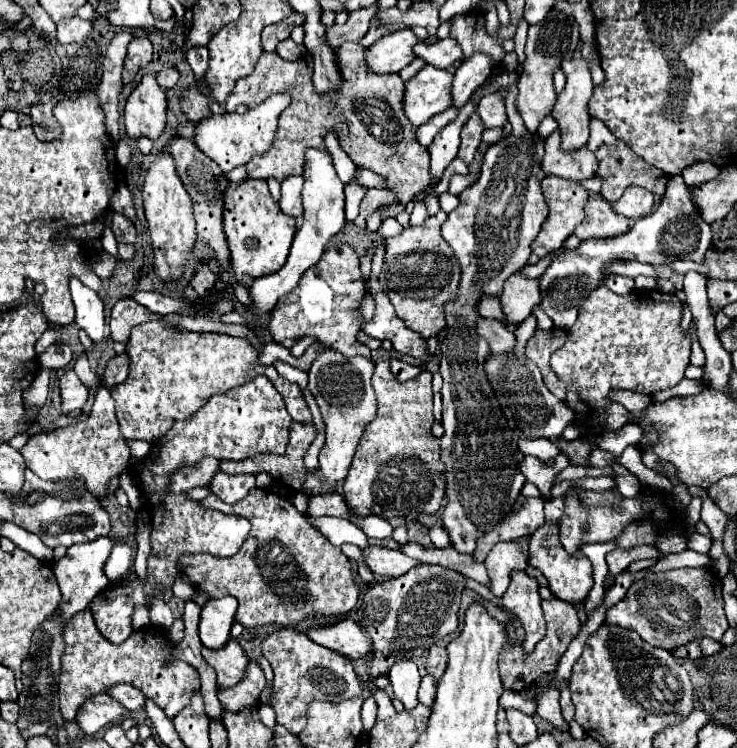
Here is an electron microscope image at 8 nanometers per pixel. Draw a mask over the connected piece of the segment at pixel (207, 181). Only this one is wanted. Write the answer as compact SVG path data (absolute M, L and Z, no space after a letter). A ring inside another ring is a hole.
M175 138L175 140L171 140L167 150L173 156L175 166L177 166L177 174L183 180L183 186L193 200L193 218L197 222L195 254L199 258L203 258L209 252L213 252L213 254L217 254L221 264L225 268L229 268L229 248L227 248L227 240L223 236L223 194L225 194L229 182L225 180L219 166L215 162L211 162L191 140Z

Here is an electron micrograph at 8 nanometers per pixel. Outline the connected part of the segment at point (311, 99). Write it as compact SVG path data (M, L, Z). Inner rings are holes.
M345 42L343 46L335 48L335 60L339 62L339 72L343 76L343 86L337 92L329 92L329 94L319 94L313 88L311 76L313 76L313 68L311 68L311 56L305 54L297 60L283 60L277 52L263 52L255 72L247 78L241 78L235 84L235 90L231 92L231 96L227 98L227 104L223 104L227 108L227 112L235 110L237 104L245 104L247 108L255 108L259 106L265 98L269 98L271 94L291 94L291 104L287 110L281 112L279 116L279 128L273 140L273 146L269 148L269 152L265 152L263 156L253 156L245 168L247 168L247 178L277 178L279 182L283 182L287 176L299 176L303 172L303 162L305 162L305 150L307 148L325 148L323 138L327 132L333 132L339 138L341 148L347 152L347 156L359 166L359 168L369 168L377 174L381 174L387 180L387 188L395 188L395 196L397 196L397 204L407 204L415 194L423 192L427 186L433 184L433 176L429 172L429 152L427 148L423 148L417 140L415 140L415 132L417 128L413 128L409 124L409 120L405 118L403 112L403 80L397 74L373 74L367 70L365 60L363 60L365 48L361 48L355 42Z

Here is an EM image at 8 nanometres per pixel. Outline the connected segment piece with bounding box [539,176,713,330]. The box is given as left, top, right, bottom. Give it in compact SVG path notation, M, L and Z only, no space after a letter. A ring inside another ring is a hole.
M673 176L667 182L667 190L659 208L635 222L623 236L613 236L611 240L583 240L575 252L563 250L561 258L553 258L549 268L539 276L539 286L543 290L543 312L553 320L553 324L561 330L569 330L573 322L561 322L561 312L571 308L579 310L583 300L595 290L603 276L607 276L605 266L617 260L637 260L653 266L665 266L675 260L695 260L703 262L707 248L711 246L711 226L703 222L695 204L691 202L689 188L685 186L681 176Z

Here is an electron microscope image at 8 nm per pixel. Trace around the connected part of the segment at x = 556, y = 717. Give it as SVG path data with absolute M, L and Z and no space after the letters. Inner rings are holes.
M549 688L549 690L539 698L537 714L539 714L547 724L551 724L553 728L557 728L557 730L561 730L561 732L567 732L567 730L569 730L569 724L563 720L561 710L559 710L559 690Z

